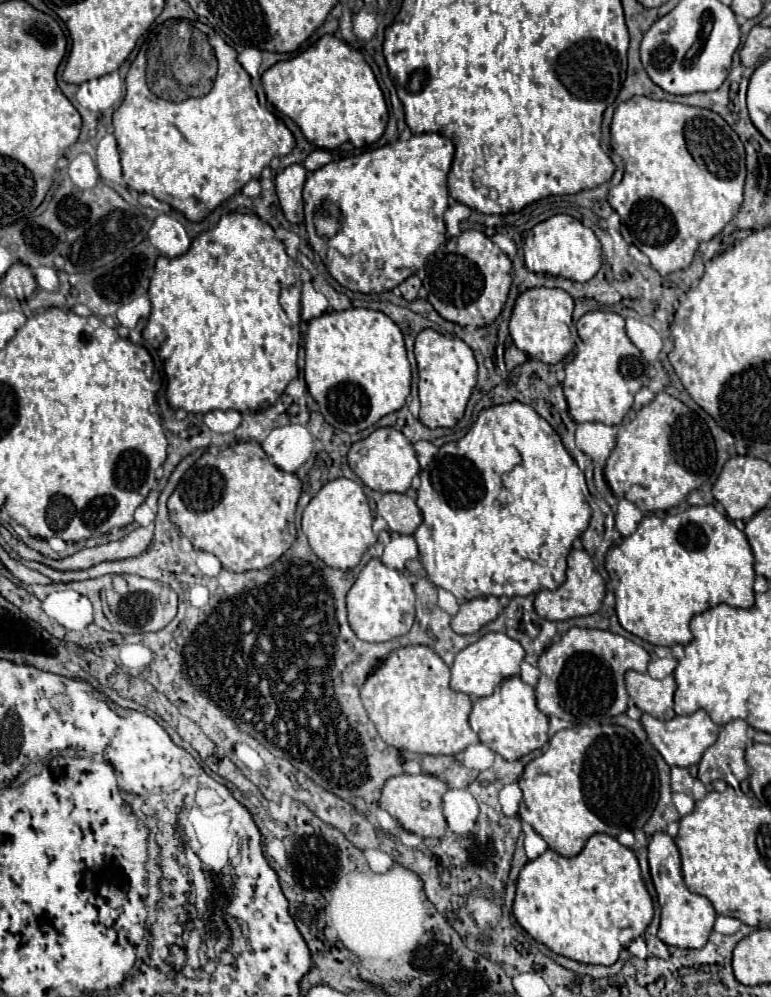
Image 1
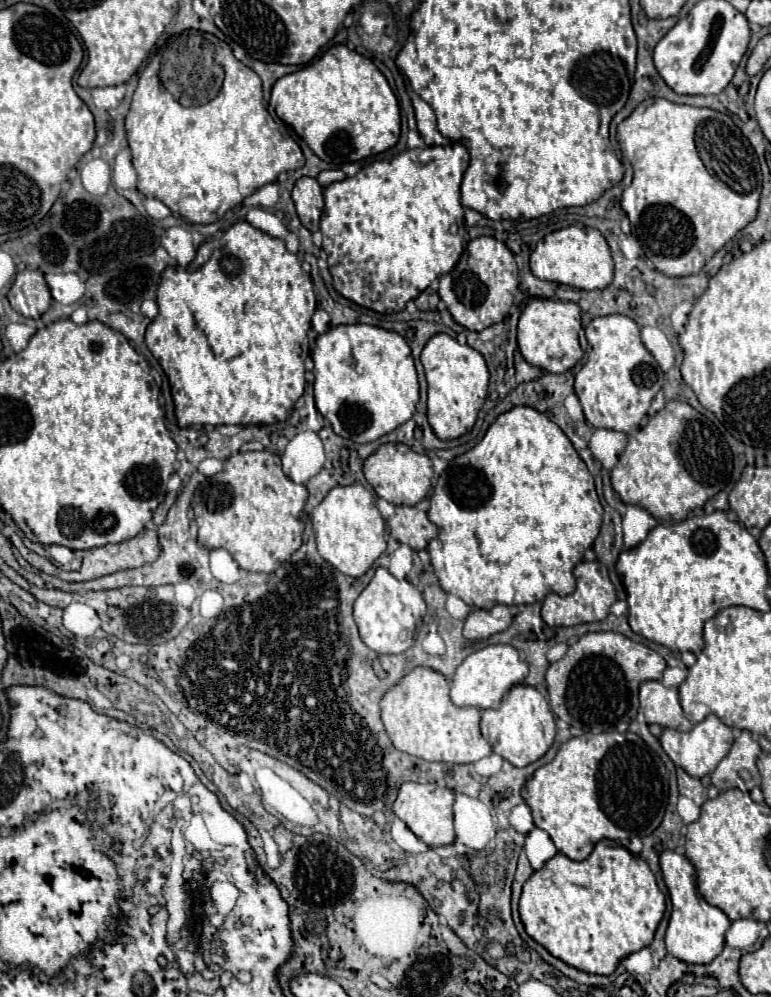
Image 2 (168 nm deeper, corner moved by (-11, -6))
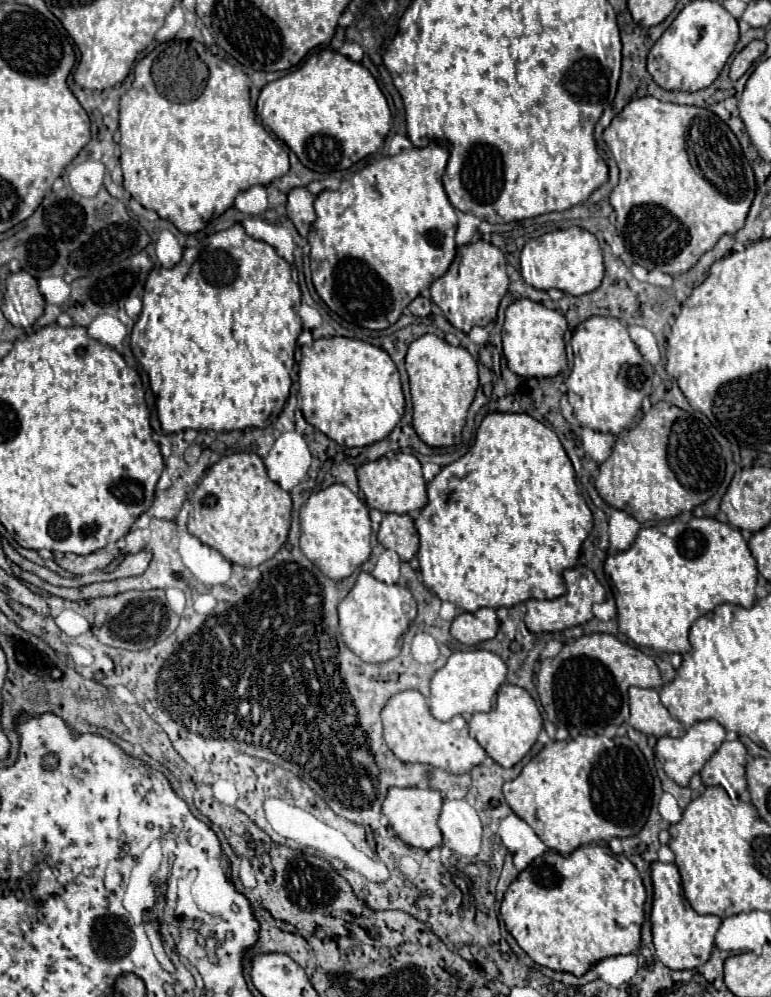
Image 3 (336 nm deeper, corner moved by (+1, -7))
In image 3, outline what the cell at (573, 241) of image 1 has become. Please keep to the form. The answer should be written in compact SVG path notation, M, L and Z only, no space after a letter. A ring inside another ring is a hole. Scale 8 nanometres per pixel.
M577 226L567 230L555 230L541 238L529 240L521 250L521 276L523 280L539 290L557 288L571 296L583 296L599 288L603 280L603 254L597 238Z

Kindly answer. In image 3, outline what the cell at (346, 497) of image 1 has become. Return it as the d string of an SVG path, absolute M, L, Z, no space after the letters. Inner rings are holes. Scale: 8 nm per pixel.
M333 484L309 496L301 508L301 550L329 578L349 578L371 556L373 529L363 500L345 484Z

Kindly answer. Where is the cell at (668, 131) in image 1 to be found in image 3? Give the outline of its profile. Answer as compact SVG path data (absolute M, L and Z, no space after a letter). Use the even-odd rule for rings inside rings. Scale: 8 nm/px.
M645 96L645 98L637 98L637 100L631 100L615 118L613 122L609 124L609 128L605 128L603 132L603 140L605 144L609 146L621 174L619 174L619 184L613 188L611 192L611 206L617 214L617 234L625 238L625 246L627 250L633 254L633 260L647 268L649 272L651 270L659 270L659 272L665 272L665 274L681 274L681 272L687 272L689 268L693 268L699 260L701 254L705 254L707 250L711 250L717 240L723 236L723 234L735 234L739 228L743 228L745 224L745 218L747 218L747 212L749 212L749 206L751 206L751 200L755 196L755 176L753 176L753 170L749 166L749 162L745 160L743 156L743 150L735 138L735 134L729 130L729 126L719 118L715 116L713 112L705 110L705 108L697 108L697 106L681 106L681 104L669 104L669 102L661 102L653 96Z

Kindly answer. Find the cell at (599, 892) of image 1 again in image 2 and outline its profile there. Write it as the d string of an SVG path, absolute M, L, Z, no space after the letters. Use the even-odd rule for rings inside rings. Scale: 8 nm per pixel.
M611 839L599 841L585 861L573 861L563 853L551 857L523 885L519 901L521 921L533 941L543 945L553 957L563 959L567 965L595 975L611 975L621 959L647 947L653 941L663 911L665 897L659 891L655 875L651 873L645 859L629 853L625 847Z

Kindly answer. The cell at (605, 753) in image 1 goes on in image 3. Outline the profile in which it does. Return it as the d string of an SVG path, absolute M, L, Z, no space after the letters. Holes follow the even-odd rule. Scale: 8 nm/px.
M577 736L577 738L567 738L563 742L553 742L545 746L529 764L525 764L525 768L515 780L503 786L503 794L511 810L535 830L533 832L529 826L525 826L523 830L521 828L523 824L519 824L519 818L515 828L505 828L505 834L511 834L507 838L511 838L509 852L513 854L513 864L519 872L523 872L547 848L567 856L583 844L609 842L615 836L625 838L625 836L639 834L639 830L647 822L647 816L653 804L653 778L643 752L629 738Z

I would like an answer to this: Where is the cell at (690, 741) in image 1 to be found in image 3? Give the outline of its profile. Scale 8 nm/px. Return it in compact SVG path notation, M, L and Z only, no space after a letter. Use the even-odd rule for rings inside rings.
M703 720L703 722L695 722L679 738L671 738L671 736L659 738L655 746L655 756L663 764L663 770L667 772L667 776L671 776L679 786L687 786L691 776L701 772L705 762L719 750L723 740L725 740L725 728L715 720Z

